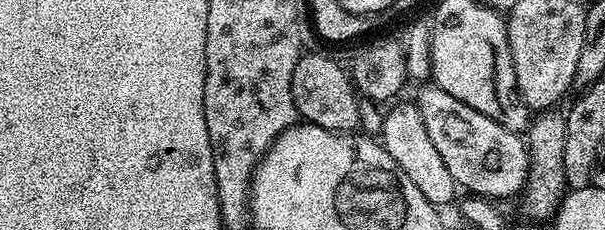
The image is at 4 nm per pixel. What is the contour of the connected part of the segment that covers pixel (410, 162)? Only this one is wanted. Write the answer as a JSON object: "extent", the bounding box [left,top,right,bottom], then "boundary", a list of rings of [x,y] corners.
{"extent":[380,101,456,208],"boundary":[[[413,101],[401,102],[394,104],[399,106],[391,105],[391,110],[385,111],[380,133],[381,145],[385,146],[386,155],[396,160],[404,176],[408,176],[408,180],[412,180],[412,184],[416,184],[416,188],[424,192],[424,200],[436,207],[445,208],[453,200],[454,190],[456,191],[452,172],[444,168],[444,160],[440,152],[436,152],[432,139],[428,137],[428,128],[424,128],[424,116],[420,116],[417,105]]]}

